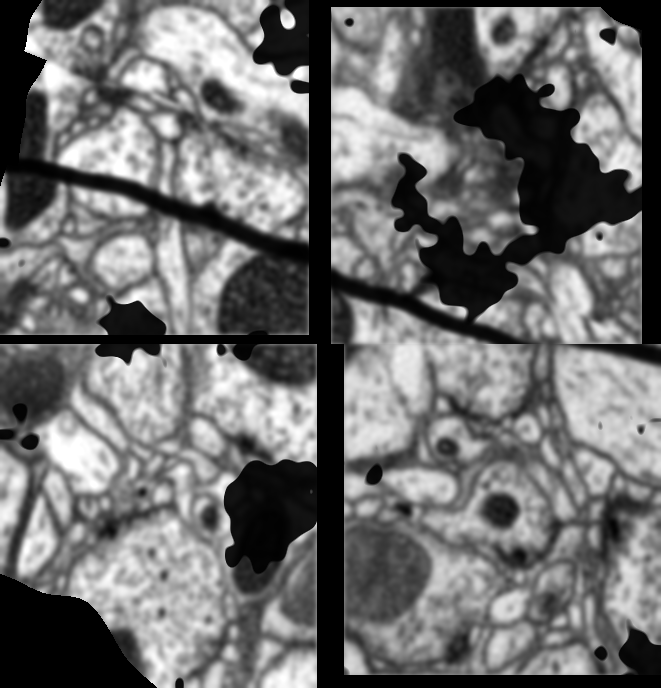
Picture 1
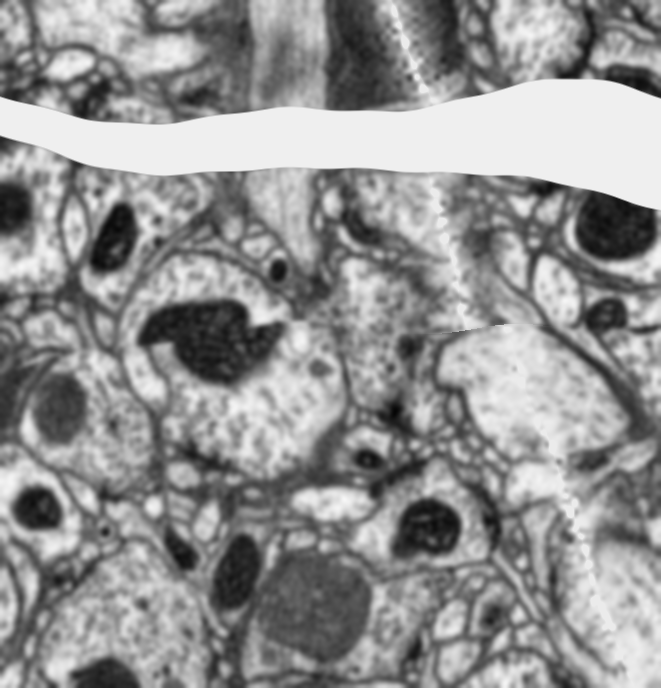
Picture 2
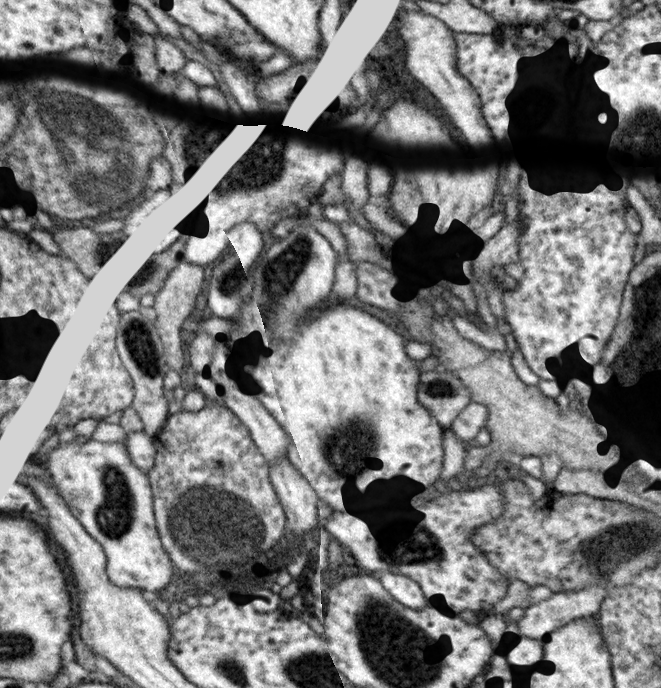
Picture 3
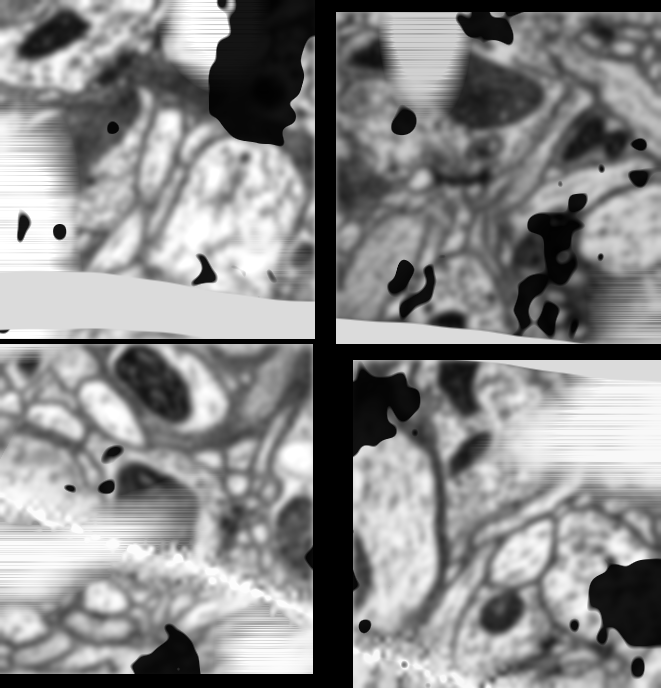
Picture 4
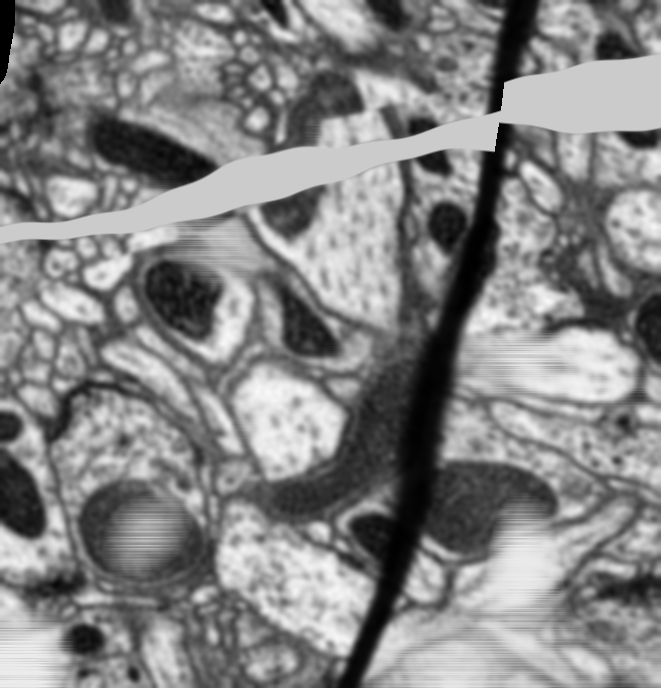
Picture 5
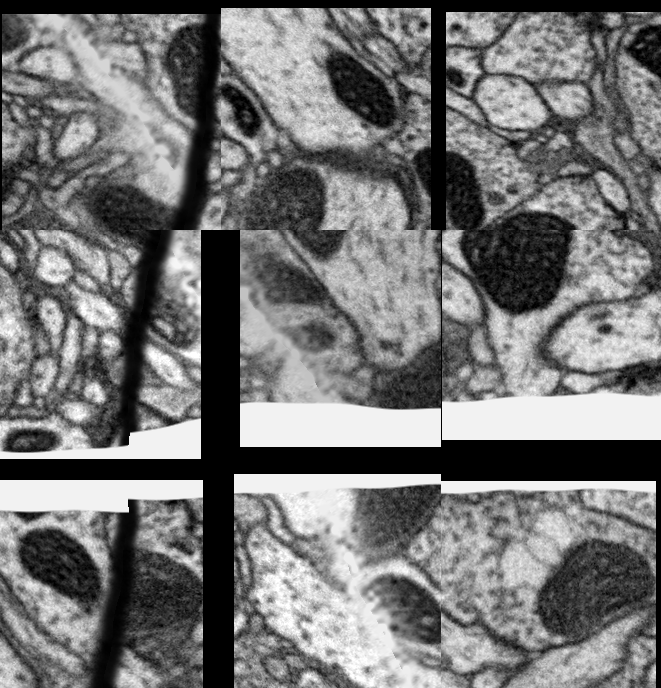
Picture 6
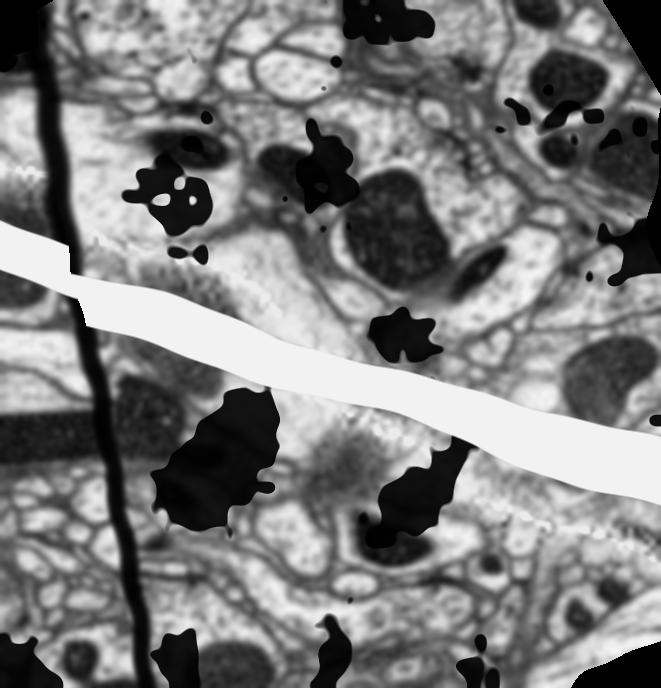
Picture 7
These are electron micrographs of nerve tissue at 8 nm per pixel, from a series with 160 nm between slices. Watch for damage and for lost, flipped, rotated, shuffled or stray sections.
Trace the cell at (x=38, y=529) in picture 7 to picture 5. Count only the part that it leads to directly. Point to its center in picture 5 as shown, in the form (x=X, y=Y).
(x=70, y=304)

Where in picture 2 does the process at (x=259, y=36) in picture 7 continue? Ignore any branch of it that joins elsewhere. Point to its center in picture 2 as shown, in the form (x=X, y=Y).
(x=623, y=232)

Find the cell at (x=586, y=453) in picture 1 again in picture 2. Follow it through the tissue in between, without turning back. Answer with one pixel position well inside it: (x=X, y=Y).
(x=527, y=483)

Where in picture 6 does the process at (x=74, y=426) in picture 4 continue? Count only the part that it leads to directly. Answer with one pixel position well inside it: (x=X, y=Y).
(x=54, y=268)

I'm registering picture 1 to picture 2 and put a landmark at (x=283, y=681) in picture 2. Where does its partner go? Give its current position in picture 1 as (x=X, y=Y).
(x=301, y=667)

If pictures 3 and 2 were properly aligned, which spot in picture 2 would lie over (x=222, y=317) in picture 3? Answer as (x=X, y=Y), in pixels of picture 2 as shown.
(x=239, y=467)

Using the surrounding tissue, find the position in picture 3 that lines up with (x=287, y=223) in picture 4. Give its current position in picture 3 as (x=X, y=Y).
(x=413, y=420)

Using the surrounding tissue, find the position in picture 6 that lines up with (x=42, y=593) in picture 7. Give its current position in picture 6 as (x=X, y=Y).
(x=27, y=364)

